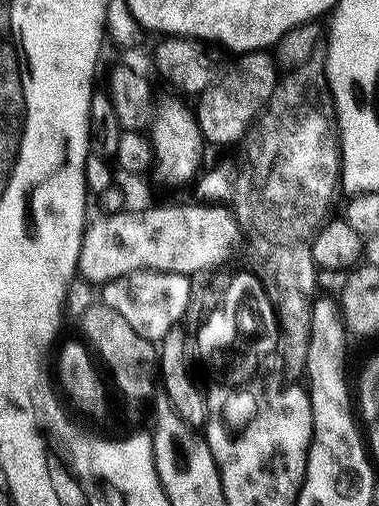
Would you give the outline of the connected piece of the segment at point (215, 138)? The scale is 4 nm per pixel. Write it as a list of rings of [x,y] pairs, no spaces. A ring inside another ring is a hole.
[[[270,51],[245,52],[236,60],[239,61],[224,76],[222,73],[205,91],[198,93],[196,100],[199,101],[193,104],[195,121],[199,123],[201,134],[208,145],[238,145],[256,123],[279,81],[280,73]]]

